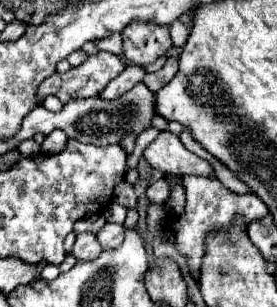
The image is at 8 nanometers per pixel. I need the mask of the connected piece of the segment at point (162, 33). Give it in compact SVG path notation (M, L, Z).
M130 22L122 32L124 58L134 64L150 64L172 48L170 26L152 26L144 22Z

